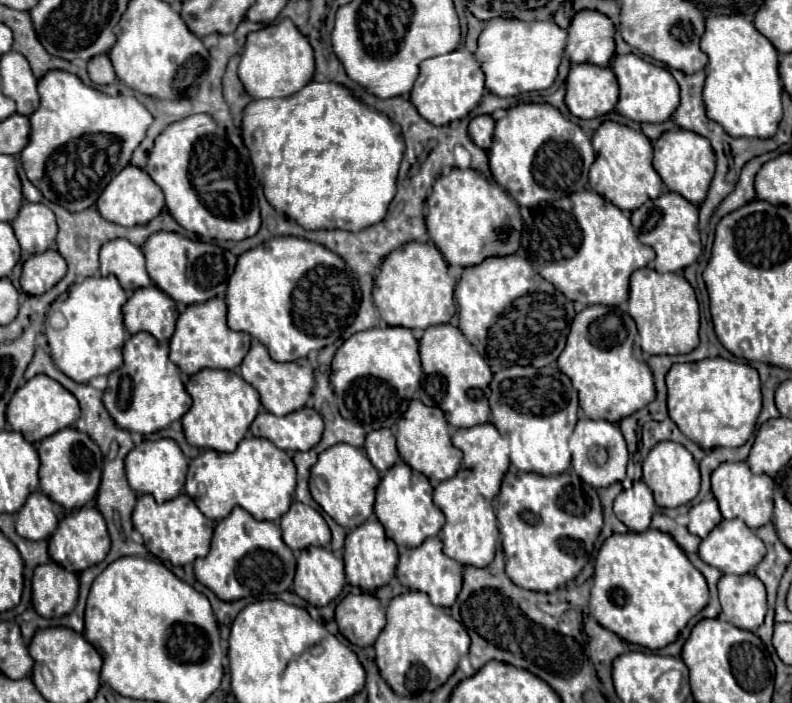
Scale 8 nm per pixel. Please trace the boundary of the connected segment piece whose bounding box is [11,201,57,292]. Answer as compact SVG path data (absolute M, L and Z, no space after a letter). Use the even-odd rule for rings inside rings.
M23 201L19 215L11 221L11 225L15 229L21 248L20 262L13 270L12 283L19 292L22 292L19 284L22 261L33 253L47 251L53 245L57 235L57 223L55 223L53 211L43 203Z

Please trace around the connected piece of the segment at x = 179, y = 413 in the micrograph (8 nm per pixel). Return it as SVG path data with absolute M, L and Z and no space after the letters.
M135 333L125 341L123 357L123 367L109 375L109 385L103 393L103 403L119 427L149 435L169 427L187 413L191 397L179 379L179 369L169 361L167 341L155 341L149 333Z

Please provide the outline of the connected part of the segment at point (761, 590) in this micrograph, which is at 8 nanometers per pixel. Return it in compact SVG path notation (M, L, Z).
M755 573L721 575L719 601L723 617L739 629L755 631L767 613L767 589Z

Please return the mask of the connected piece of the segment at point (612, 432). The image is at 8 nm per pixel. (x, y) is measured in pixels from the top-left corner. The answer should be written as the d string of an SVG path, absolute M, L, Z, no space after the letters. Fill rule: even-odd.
M579 419L575 425L575 431L569 439L569 449L573 453L573 469L587 481L589 485L595 487L609 487L615 481L625 479L625 469L627 469L627 445L623 439L623 433L617 423L605 421L605 419Z

